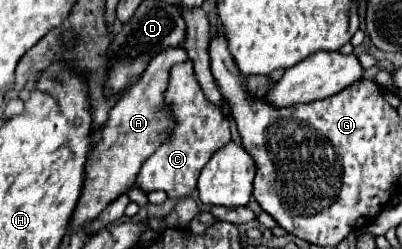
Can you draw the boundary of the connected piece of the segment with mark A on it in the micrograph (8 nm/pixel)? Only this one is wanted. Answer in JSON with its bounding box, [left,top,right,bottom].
[70,47,186,231]

